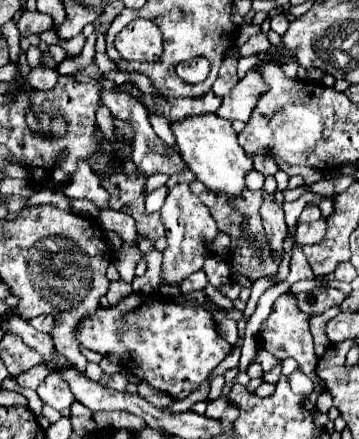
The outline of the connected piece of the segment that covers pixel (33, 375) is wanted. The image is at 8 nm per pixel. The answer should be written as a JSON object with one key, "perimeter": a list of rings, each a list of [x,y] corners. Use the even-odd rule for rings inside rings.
{"perimeter":[[[40,363],[38,367],[34,367],[34,369],[30,369],[30,371],[24,371],[22,375],[18,375],[16,377],[16,381],[18,381],[18,385],[20,387],[26,387],[26,389],[36,389],[46,377],[50,375],[50,371],[46,369],[46,365],[44,363]]]}

